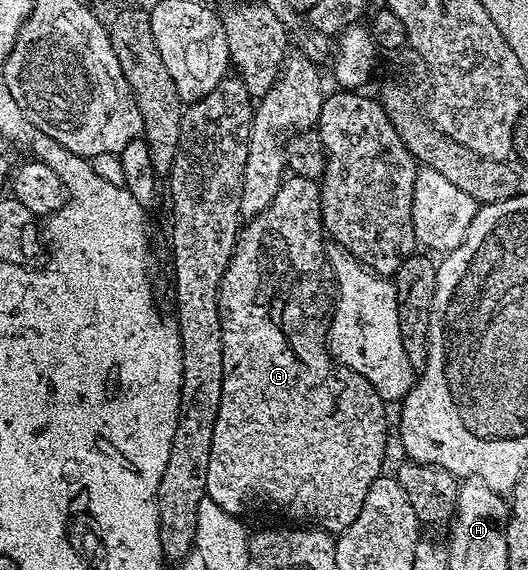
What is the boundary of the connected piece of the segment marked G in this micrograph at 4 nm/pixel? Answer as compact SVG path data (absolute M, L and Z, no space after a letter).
M289 174L284 182L280 184L278 193L274 197L271 205L262 213L251 216L241 226L240 233L236 236L236 250L232 253L232 259L228 263L226 273L220 278L219 301L220 320L222 321L222 341L224 342L224 376L222 377L222 405L218 405L218 421L214 421L214 441L210 445L210 469L206 469L206 495L216 501L228 514L244 517L244 514L251 507L256 507L259 503L265 503L268 507L277 507L282 514L289 515L292 519L305 519L308 522L305 524L311 525L313 528L323 529L329 533L339 533L351 525L354 517L358 517L358 513L362 513L362 501L366 501L366 493L370 493L370 485L375 479L379 479L385 470L384 450L388 447L388 419L384 416L386 401L374 389L374 385L370 385L370 381L366 381L366 377L362 377L357 371L350 370L349 367L338 365L332 357L332 352L328 350L328 324L330 322L330 312L334 307L333 287L334 280L328 266L328 257L326 254L324 221L320 218L320 184L315 179L307 179L301 175Z

